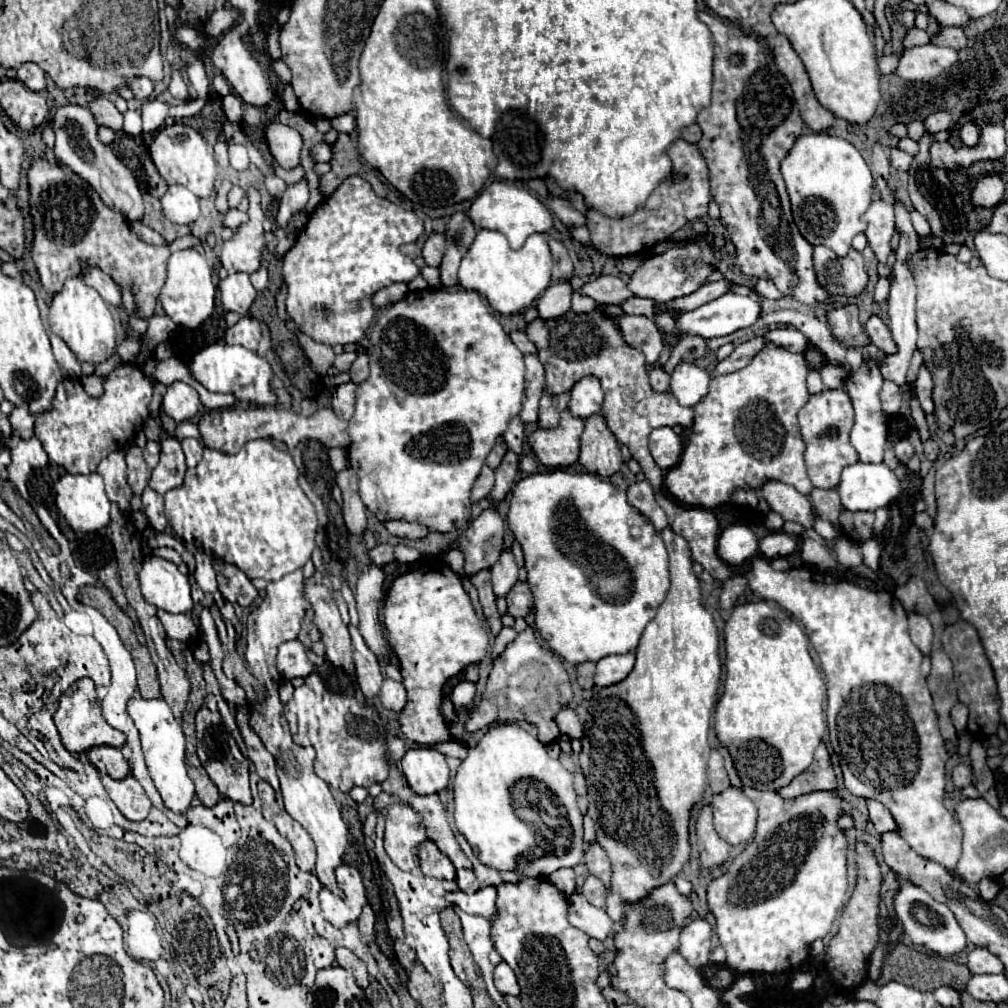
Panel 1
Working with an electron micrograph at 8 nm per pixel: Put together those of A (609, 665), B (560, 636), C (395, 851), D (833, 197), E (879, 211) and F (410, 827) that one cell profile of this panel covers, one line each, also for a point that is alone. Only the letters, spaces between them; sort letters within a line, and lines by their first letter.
A
B
C F
D
E

